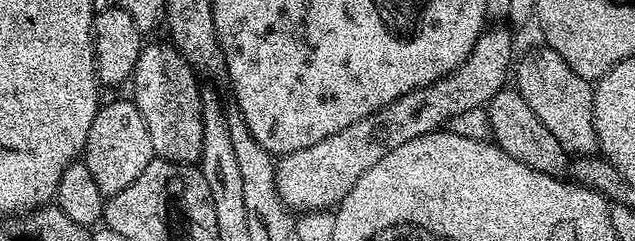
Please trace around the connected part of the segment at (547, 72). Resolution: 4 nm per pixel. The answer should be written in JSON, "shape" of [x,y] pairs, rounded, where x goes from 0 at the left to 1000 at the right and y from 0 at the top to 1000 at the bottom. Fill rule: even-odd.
{"shape":[[[850,187],[846,212],[835,216],[817,261],[819,249],[809,278],[809,357],[822,386],[822,402],[828,402],[828,436],[835,436],[841,469],[847,469],[847,502],[854,502],[854,519],[860,519],[860,535],[866,535],[866,552],[879,568],[879,585],[888,606],[896,647],[937,647],[942,598],[932,448],[934,349],[928,332],[910,320],[910,303],[904,303],[904,286],[898,286],[898,270],[891,270],[891,253],[885,253],[885,237],[879,237],[879,220],[861,187]]]}

